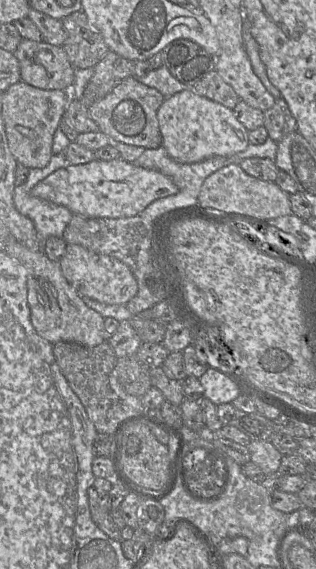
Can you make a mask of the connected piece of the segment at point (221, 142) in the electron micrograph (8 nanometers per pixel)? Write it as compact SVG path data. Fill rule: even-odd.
M191 88L165 98L157 119L162 146L168 156L179 163L192 164L214 156L232 156L249 145L249 131L237 120L232 109L195 94Z

